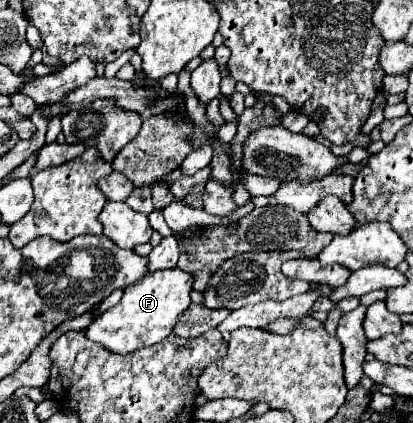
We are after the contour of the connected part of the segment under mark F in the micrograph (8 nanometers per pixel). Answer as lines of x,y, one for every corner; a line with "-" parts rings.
177,267
173,269
163,269
163,271
153,271
149,273
143,281
129,285
123,293
123,299
99,315
85,335
101,343
105,349
113,353
131,353
149,345
155,345
157,341
163,341
175,327
179,315
191,305
191,291
193,291
193,275
185,273

